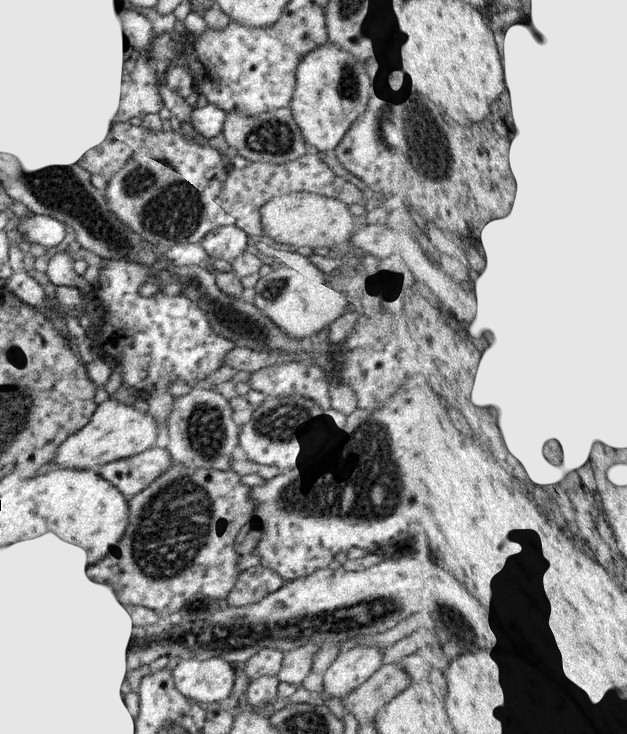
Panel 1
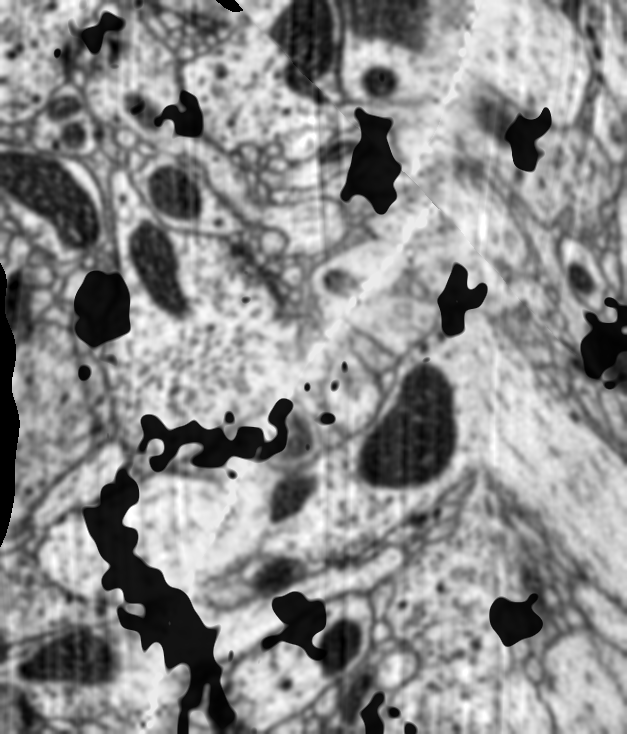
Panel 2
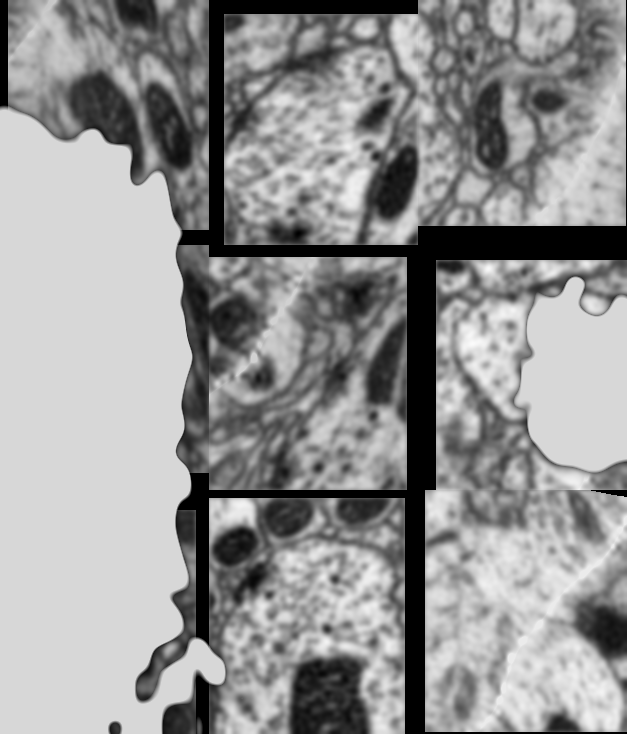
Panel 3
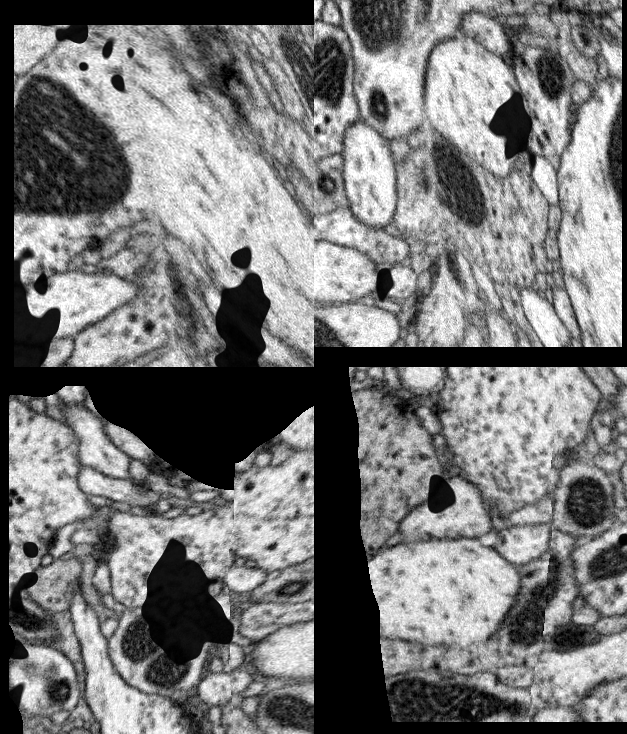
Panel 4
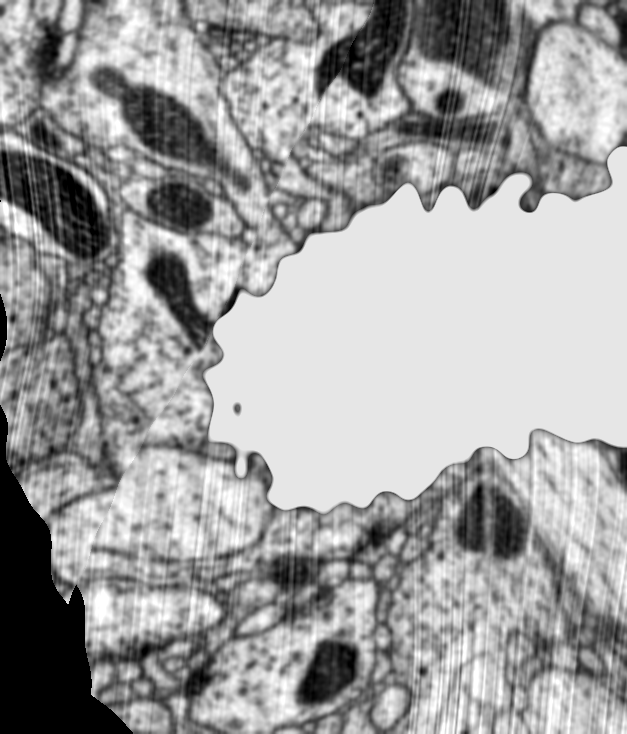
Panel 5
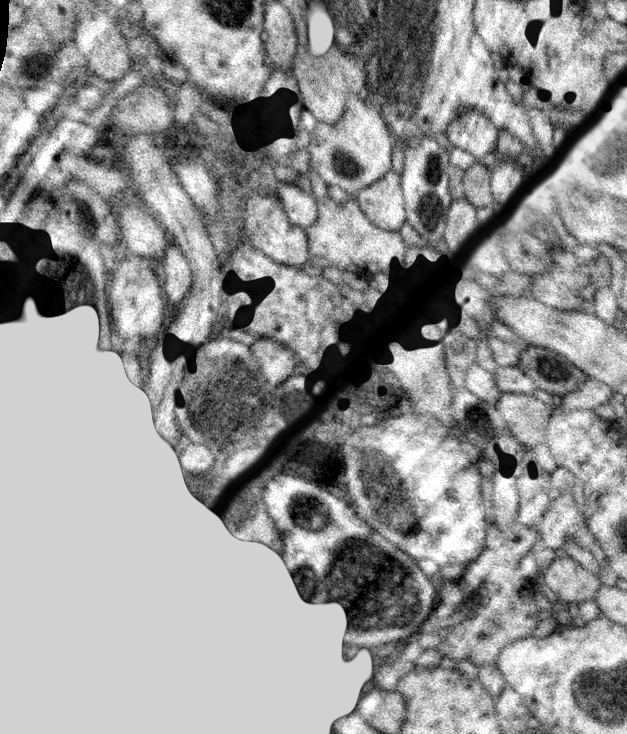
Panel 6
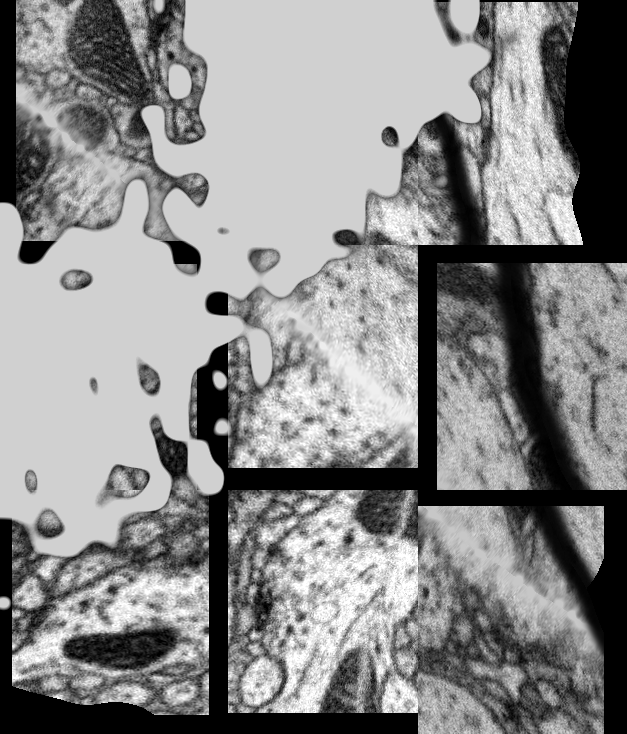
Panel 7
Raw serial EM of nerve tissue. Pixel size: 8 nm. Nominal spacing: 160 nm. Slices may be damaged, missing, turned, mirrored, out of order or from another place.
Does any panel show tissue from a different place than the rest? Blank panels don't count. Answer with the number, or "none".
6

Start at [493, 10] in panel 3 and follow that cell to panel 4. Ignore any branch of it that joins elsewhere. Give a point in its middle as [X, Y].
[399, 282]

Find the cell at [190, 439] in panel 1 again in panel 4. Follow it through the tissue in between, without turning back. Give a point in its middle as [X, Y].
[583, 509]

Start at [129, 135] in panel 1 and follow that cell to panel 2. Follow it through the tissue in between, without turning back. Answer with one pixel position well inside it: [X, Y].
[179, 199]

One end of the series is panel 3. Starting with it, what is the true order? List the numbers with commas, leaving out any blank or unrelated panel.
3, 7, 5, 2, 4, 1

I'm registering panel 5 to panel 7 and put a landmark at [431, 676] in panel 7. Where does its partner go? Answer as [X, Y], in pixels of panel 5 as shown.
[581, 692]

